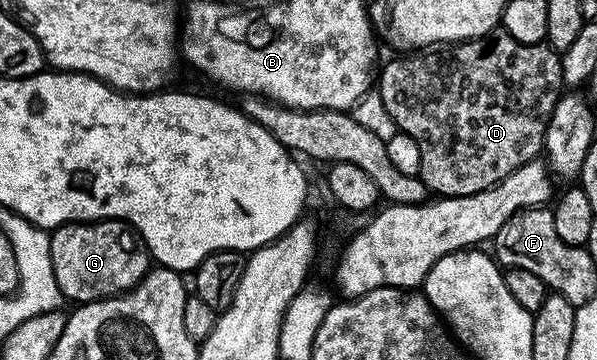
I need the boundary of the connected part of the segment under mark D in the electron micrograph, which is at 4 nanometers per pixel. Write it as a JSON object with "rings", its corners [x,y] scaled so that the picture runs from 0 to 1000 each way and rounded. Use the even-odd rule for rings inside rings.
{"rings":[[[824,89],[811,106],[786,106],[779,117],[759,117],[737,122],[727,133],[695,144],[690,161],[677,172],[640,175],[631,206],[631,253],[643,289],[643,306],[662,336],[663,353],[673,369],[692,378],[698,389],[698,411],[705,411],[705,467],[702,492],[724,542],[745,550],[771,550],[797,539],[807,528],[831,517],[846,489],[853,489],[866,467],[873,467],[881,450],[894,450],[910,428],[910,392],[913,389],[913,356],[920,344],[920,322],[926,322],[926,300],[933,289],[938,261],[945,258],[943,236],[943,164],[931,142],[915,122],[873,122],[859,111],[848,89]]]}

